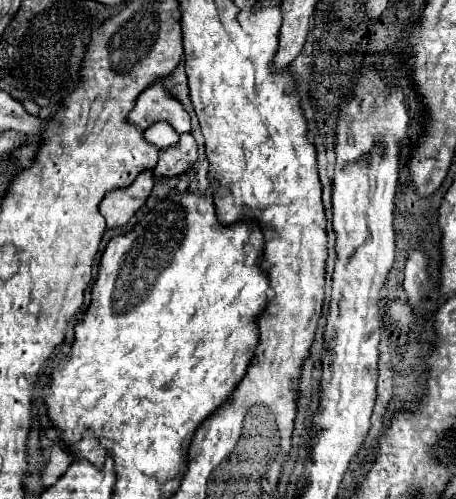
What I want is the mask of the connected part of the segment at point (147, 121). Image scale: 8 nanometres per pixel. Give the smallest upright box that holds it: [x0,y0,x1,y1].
[129,81,191,133]

